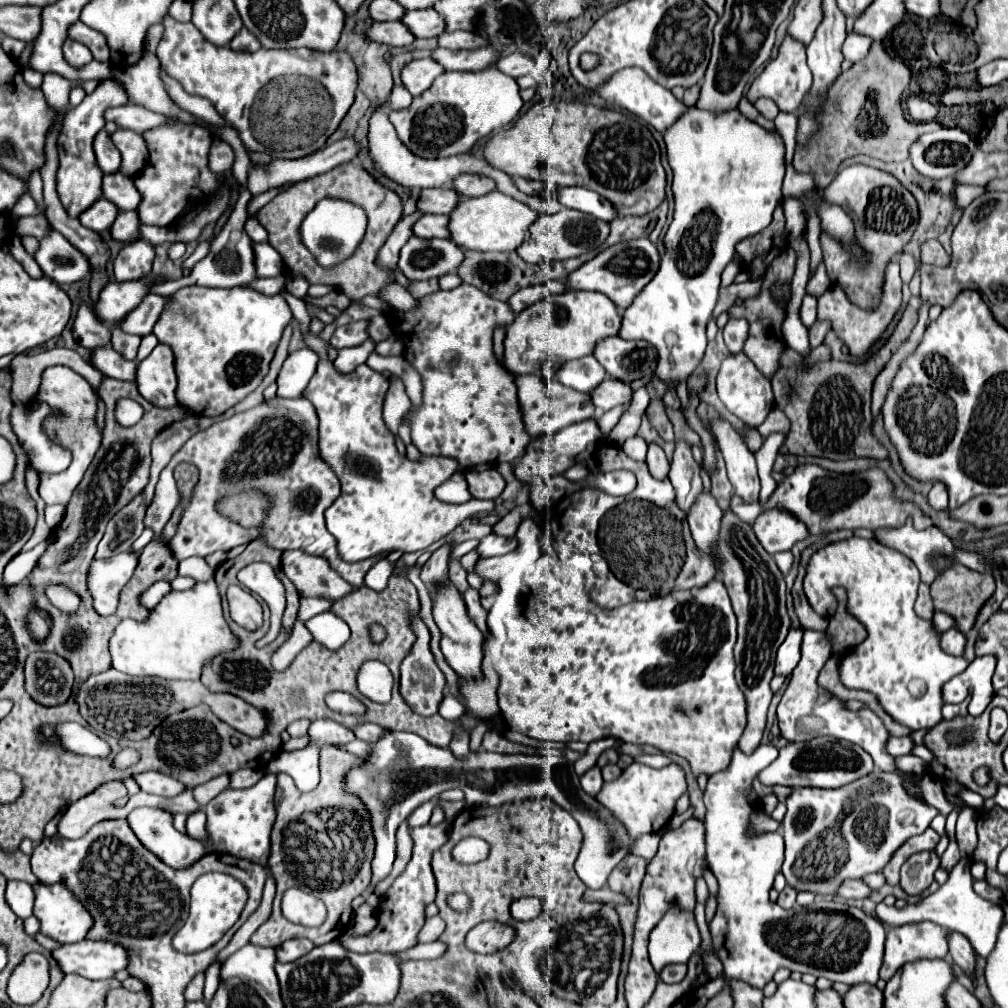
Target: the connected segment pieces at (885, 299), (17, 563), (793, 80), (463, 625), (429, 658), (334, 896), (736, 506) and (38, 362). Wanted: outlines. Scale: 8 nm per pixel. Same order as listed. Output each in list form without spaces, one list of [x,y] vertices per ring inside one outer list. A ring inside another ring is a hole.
[[[892,260],[892,264],[888,264],[888,268],[886,268],[884,296],[882,296],[882,304],[878,310],[864,312],[864,310],[856,308],[854,304],[848,302],[848,298],[844,296],[844,292],[840,292],[840,288],[832,286],[818,298],[818,320],[826,320],[832,324],[832,330],[836,332],[840,342],[844,342],[850,348],[852,356],[864,356],[882,338],[882,334],[886,332],[890,322],[896,318],[900,308],[902,308],[902,280],[900,280],[898,262]]]
[[[46,540],[46,542],[38,544],[36,548],[28,550],[28,552],[22,552],[20,556],[16,556],[8,564],[8,568],[4,572],[4,586],[16,586],[18,582],[22,582],[28,576],[28,572],[32,570],[32,566],[38,564],[40,556],[48,550],[48,544],[52,544],[52,540]]]
[[[786,34],[784,42],[778,48],[778,56],[768,62],[762,74],[752,82],[746,96],[750,102],[756,102],[760,96],[766,96],[772,98],[780,110],[794,112],[800,106],[800,100],[804,98],[804,92],[808,92],[810,84],[812,84],[812,74],[806,64],[806,46],[800,40],[794,40],[790,34]]]
[[[446,578],[442,582],[432,584],[430,596],[432,596],[432,604],[434,604],[434,622],[442,632],[440,648],[442,648],[442,654],[446,656],[446,662],[460,676],[470,676],[470,678],[480,676],[484,634],[478,630],[478,626],[468,616],[468,608],[466,608],[466,602],[464,602],[460,590],[454,586],[454,582],[450,578]]]
[[[414,618],[412,622],[412,630],[416,632],[416,644],[412,648],[412,652],[404,658],[402,666],[400,666],[400,694],[404,698],[404,702],[420,716],[434,716],[438,712],[438,706],[440,706],[440,700],[444,696],[444,686],[446,686],[446,680],[444,680],[444,674],[440,672],[440,668],[436,666],[434,662],[434,656],[430,652],[430,632],[426,628],[426,624],[420,620],[420,618]]]
[[[328,746],[320,750],[322,780],[314,792],[300,794],[292,778],[288,778],[286,774],[278,776],[278,786],[276,786],[278,818],[272,828],[272,850],[268,860],[268,868],[276,878],[278,892],[274,898],[272,916],[252,936],[250,940],[252,944],[278,948],[284,940],[308,938],[316,946],[320,946],[346,932],[352,916],[350,904],[358,894],[364,894],[364,888],[370,884],[370,876],[372,876],[370,862],[374,858],[374,846],[376,846],[368,808],[356,794],[350,794],[344,790],[348,772],[352,768],[358,768],[360,764],[364,764],[360,756]],[[334,808],[342,808],[342,810],[334,810]],[[344,810],[350,812],[348,814],[350,818],[344,816]],[[292,886],[302,888],[304,892],[312,892],[320,900],[324,900],[328,916],[322,926],[318,928],[296,926],[282,916],[280,900],[282,900],[282,894]]]
[[[732,496],[730,506],[732,506],[732,510],[734,510],[742,520],[746,520],[746,522],[750,522],[750,524],[752,524],[752,522],[760,516],[760,512],[762,512],[760,502],[744,502],[740,496]]]
[[[52,348],[52,350],[44,350],[44,352],[40,352],[40,354],[34,354],[34,356],[30,356],[30,354],[18,354],[14,360],[12,360],[12,364],[10,364],[10,374],[12,374],[12,380],[14,380],[14,384],[12,384],[12,400],[14,400],[14,404],[28,404],[28,402],[32,402],[34,400],[34,396],[36,396],[36,392],[38,392],[38,388],[40,388],[40,378],[42,378],[42,372],[48,368],[48,366],[56,366],[56,364],[62,364],[62,366],[68,366],[68,368],[72,368],[74,372],[78,372],[84,380],[88,380],[88,384],[92,386],[92,390],[94,390],[94,394],[96,394],[96,398],[98,398],[98,414],[96,414],[96,424],[98,424],[98,428],[100,428],[100,432],[104,430],[104,414],[106,414],[106,406],[104,406],[104,400],[100,398],[100,384],[102,384],[102,374],[96,370],[96,368],[92,368],[86,360],[82,360],[82,356],[78,354],[78,352],[74,352],[74,350],[68,350],[68,348]]]

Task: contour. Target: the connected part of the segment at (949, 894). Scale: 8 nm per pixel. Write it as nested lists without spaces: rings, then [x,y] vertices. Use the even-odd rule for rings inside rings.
[[[968,858],[958,860],[958,864],[950,872],[948,882],[944,886],[940,886],[934,894],[922,898],[916,904],[908,904],[904,908],[886,906],[884,902],[880,902],[876,906],[876,918],[880,922],[884,922],[886,926],[900,926],[900,924],[912,924],[912,922],[920,922],[920,920],[932,920],[948,930],[962,932],[970,940],[970,944],[976,948],[976,954],[982,958],[990,956],[992,948],[996,946],[998,932],[1004,924],[1002,908],[976,896],[976,892],[972,890],[972,874],[970,874],[970,860]]]

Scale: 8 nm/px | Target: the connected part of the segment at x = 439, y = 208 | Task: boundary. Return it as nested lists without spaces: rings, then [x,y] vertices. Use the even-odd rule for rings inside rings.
[[[440,186],[440,188],[428,188],[420,192],[418,210],[426,214],[450,214],[460,202],[460,194],[454,188]]]

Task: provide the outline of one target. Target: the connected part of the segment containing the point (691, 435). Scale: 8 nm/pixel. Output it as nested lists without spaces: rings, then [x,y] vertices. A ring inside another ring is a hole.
[[[669,409],[667,414],[670,420],[672,420],[672,424],[674,426],[675,442],[678,440],[684,440],[690,445],[700,447],[702,453],[704,454],[700,436],[688,426],[681,410]]]

